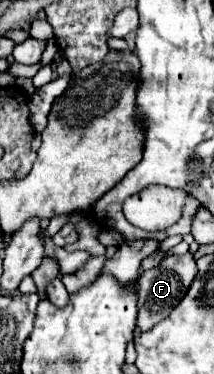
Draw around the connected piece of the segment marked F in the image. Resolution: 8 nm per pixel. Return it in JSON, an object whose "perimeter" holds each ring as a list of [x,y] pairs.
{"perimeter":[[[190,251],[186,255],[168,255],[160,261],[158,267],[144,271],[138,279],[138,331],[148,331],[158,321],[166,319],[170,311],[186,297],[186,289],[190,289],[196,273],[198,267]]]}

